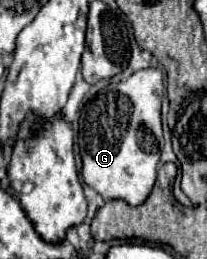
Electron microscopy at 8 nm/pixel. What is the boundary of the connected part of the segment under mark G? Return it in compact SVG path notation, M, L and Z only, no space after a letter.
M146 68L126 80L110 82L82 108L78 132L82 178L104 200L124 200L130 206L140 206L148 198L160 162L158 132L162 130L162 94L162 72L158 68Z

